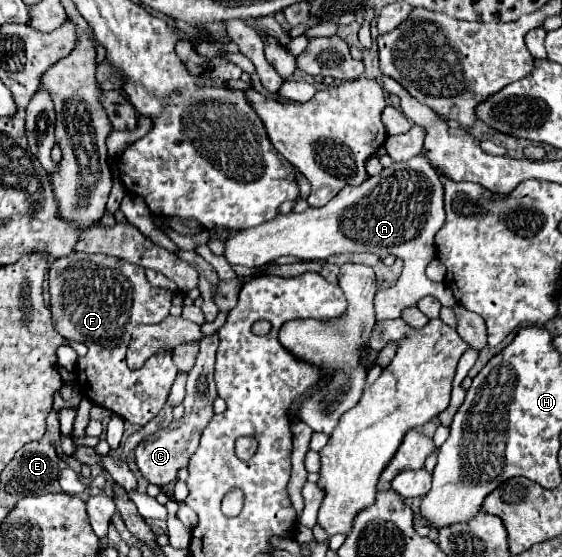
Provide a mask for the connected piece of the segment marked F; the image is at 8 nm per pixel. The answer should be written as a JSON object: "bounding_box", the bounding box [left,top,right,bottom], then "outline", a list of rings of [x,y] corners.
{"bounding_box":[48,253,178,425],"outline":[[[70,253],[68,257],[56,259],[50,265],[48,279],[50,279],[50,313],[52,313],[54,329],[62,337],[74,339],[88,347],[86,357],[78,359],[78,363],[76,363],[76,383],[82,389],[84,397],[88,397],[92,403],[120,415],[122,419],[126,419],[134,425],[146,425],[150,419],[154,419],[158,415],[158,411],[168,401],[170,387],[176,379],[178,369],[172,361],[172,351],[160,349],[138,371],[130,371],[126,365],[126,349],[132,339],[134,327],[154,325],[168,317],[170,307],[172,307],[170,305],[172,291],[152,287],[146,279],[146,273],[142,267],[122,263],[122,259],[110,259],[108,255]]]}

